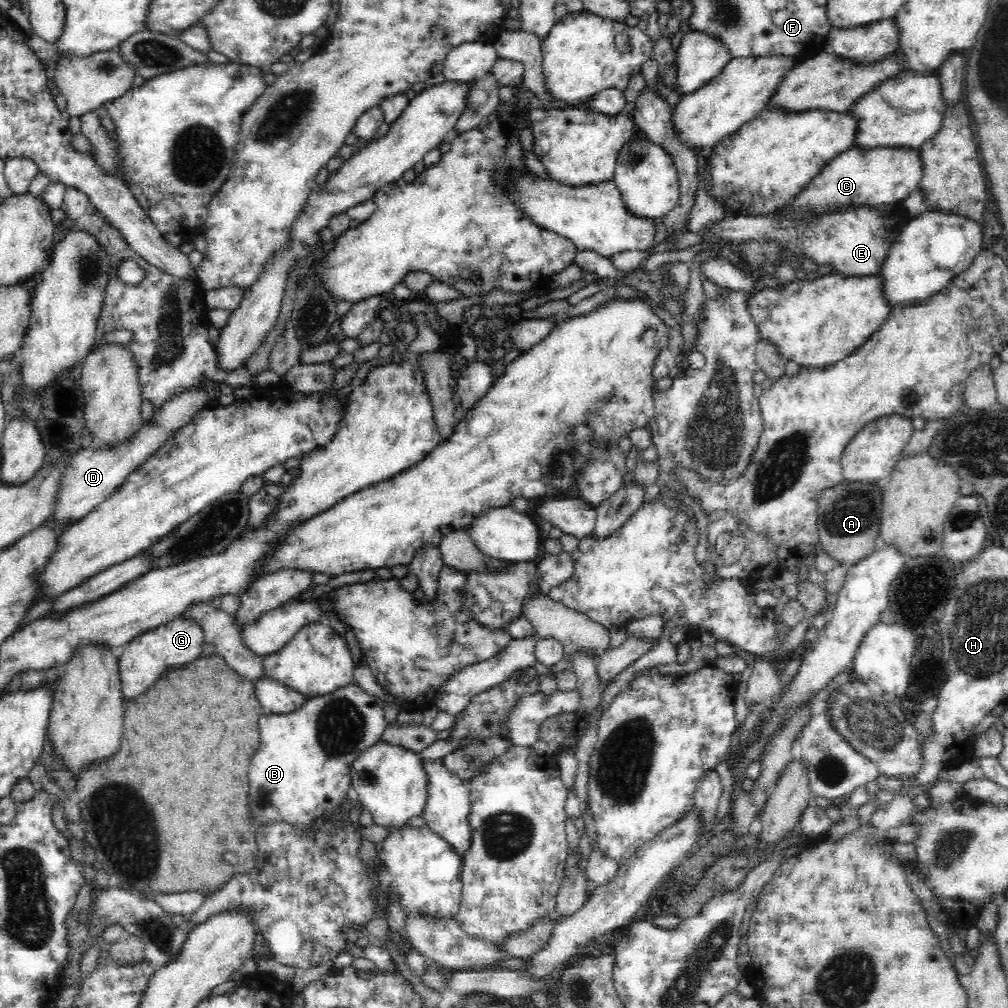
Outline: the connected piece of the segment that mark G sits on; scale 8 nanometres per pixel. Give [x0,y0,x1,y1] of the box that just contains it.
[118,616,204,702]

